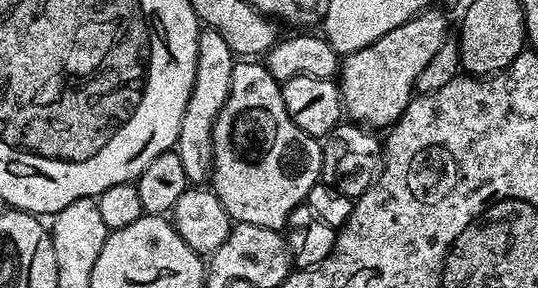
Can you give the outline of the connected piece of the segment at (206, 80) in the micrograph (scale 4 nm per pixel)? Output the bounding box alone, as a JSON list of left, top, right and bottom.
[177,34,233,181]

